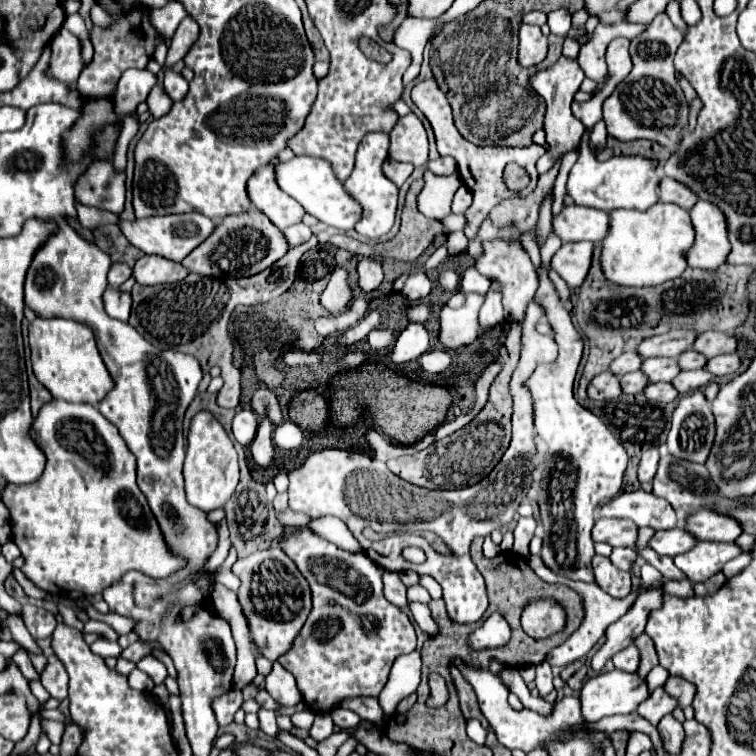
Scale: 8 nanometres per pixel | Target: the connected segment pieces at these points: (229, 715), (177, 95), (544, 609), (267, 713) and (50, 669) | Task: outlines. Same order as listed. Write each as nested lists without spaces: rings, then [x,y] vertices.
[[[232,688],[226,696],[220,696],[218,700],[214,700],[212,710],[220,724],[230,724],[240,706],[242,706],[242,692],[238,688]]]
[[[174,70],[164,72],[164,90],[172,100],[182,100],[189,90],[189,82],[182,78],[182,74]]]
[[[536,600],[534,604],[528,604],[522,612],[522,628],[528,636],[534,638],[546,638],[554,632],[562,630],[566,622],[562,606],[558,606],[554,600]]]
[[[260,708],[258,710],[258,720],[260,720],[260,730],[268,736],[274,736],[278,732],[278,726],[276,726],[276,716],[272,710],[264,710]]]
[[[48,656],[48,664],[42,670],[42,674],[40,674],[40,682],[50,692],[52,698],[61,701],[68,696],[68,692],[66,692],[66,688],[68,688],[68,674],[64,664],[56,656]]]

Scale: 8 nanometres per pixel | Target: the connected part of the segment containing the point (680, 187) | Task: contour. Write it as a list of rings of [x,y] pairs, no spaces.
[[[666,176],[658,184],[658,196],[660,196],[660,202],[672,202],[686,210],[690,210],[692,204],[698,200],[698,196],[694,192],[690,192],[684,184],[680,184],[672,178],[666,178]]]

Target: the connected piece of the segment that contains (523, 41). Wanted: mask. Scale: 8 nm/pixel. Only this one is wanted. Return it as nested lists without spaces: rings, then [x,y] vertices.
[[[532,24],[520,26],[518,62],[522,66],[534,66],[542,62],[547,55],[548,46],[548,38],[540,32],[540,26],[532,26]]]

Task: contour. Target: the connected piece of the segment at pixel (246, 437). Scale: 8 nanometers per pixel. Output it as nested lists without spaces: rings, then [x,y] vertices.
[[[240,410],[232,420],[232,434],[242,446],[246,446],[252,442],[256,434],[256,426],[258,426],[256,414],[252,410]]]

